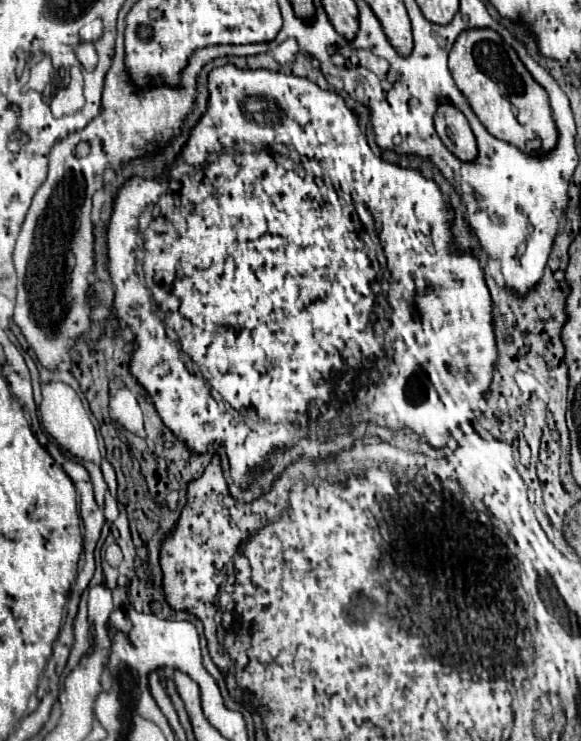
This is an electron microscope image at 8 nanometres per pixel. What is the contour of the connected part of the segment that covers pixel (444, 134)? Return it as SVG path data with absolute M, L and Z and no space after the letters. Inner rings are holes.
M441 102L437 116L435 116L435 128L441 138L441 142L447 146L447 150L457 156L463 162L471 162L477 158L477 142L475 136L461 112L453 108L449 102Z

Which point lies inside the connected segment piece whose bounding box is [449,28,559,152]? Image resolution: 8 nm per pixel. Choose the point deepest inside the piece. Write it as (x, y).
(512, 106)

